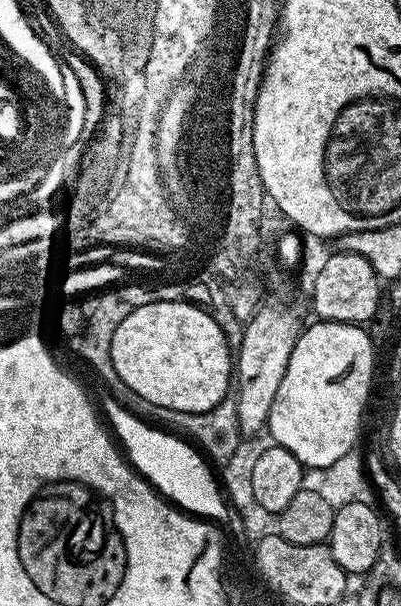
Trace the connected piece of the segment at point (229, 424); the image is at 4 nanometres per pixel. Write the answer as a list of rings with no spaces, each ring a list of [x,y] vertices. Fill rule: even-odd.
[[[102,362],[102,370],[97,374],[97,377],[110,385],[107,386],[109,393],[113,394],[115,400],[118,401],[120,405],[126,407],[126,409],[136,417],[149,420],[151,423],[157,424],[162,428],[173,428],[175,431],[189,436],[210,458],[211,456],[214,457],[219,464],[227,463],[233,456],[233,453],[236,452],[237,445],[242,442],[244,435],[240,428],[240,420],[236,416],[236,404],[233,400],[224,401],[216,408],[212,408],[203,414],[189,414],[188,412],[162,414],[162,410],[146,410],[146,400],[144,400],[144,396],[136,396],[136,392],[132,392],[132,388],[128,388],[128,384],[124,384],[124,380],[120,380],[116,368],[110,370],[110,364],[111,362]]]

